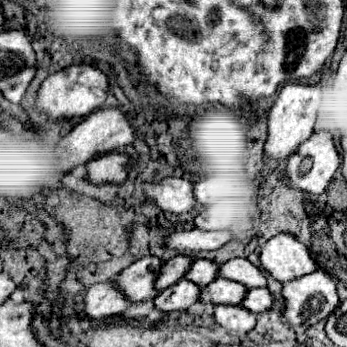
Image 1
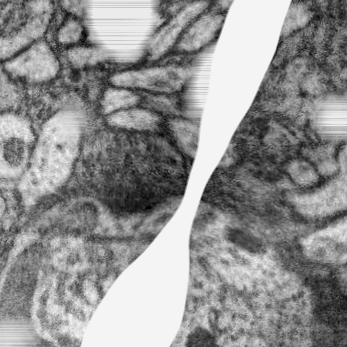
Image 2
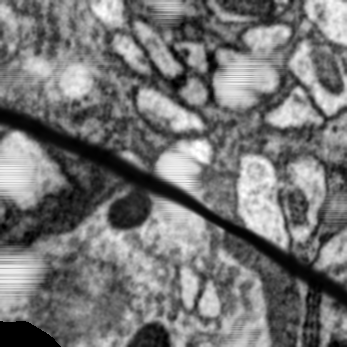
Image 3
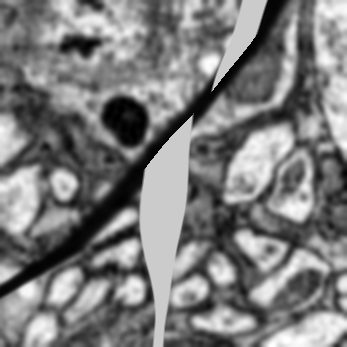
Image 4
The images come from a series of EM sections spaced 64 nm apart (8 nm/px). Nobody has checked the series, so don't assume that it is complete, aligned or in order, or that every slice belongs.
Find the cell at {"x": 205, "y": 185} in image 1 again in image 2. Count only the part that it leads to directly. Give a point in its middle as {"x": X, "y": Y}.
{"x": 134, "y": 118}

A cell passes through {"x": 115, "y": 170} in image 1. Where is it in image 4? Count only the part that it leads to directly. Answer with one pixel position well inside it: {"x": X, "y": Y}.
{"x": 65, "y": 185}

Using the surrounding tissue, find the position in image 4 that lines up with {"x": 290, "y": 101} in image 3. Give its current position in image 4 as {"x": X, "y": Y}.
{"x": 265, "y": 250}

